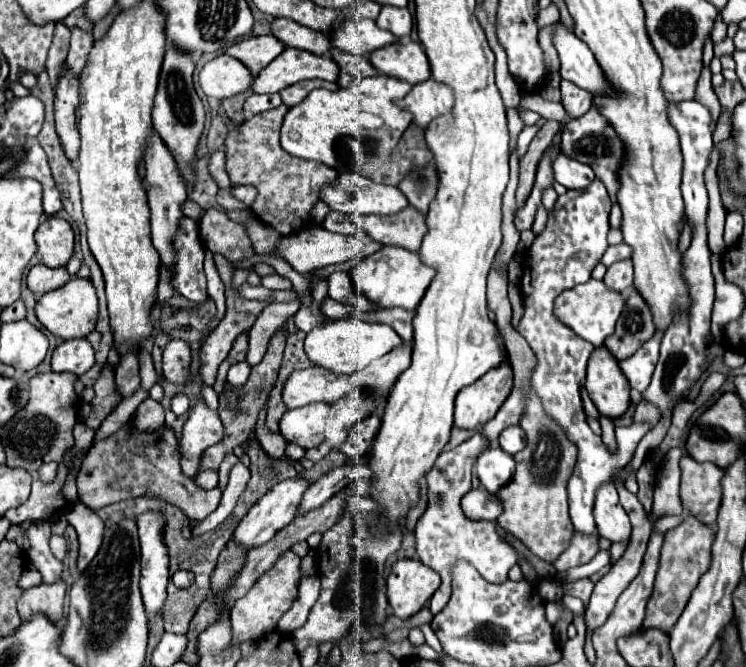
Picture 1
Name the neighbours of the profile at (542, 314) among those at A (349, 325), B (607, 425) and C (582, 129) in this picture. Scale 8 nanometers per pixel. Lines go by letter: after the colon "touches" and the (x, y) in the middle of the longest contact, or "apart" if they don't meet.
A: apart
B: touches (614, 438)
C: touches (605, 188)

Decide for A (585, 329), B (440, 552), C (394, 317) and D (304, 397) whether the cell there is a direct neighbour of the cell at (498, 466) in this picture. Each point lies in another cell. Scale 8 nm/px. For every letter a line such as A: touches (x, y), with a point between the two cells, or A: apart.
A: apart
B: touches (478, 457)
C: apart
D: apart

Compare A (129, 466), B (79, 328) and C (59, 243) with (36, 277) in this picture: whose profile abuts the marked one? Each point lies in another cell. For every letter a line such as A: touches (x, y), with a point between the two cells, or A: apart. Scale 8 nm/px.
A: apart
B: touches (55, 288)
C: touches (53, 267)

